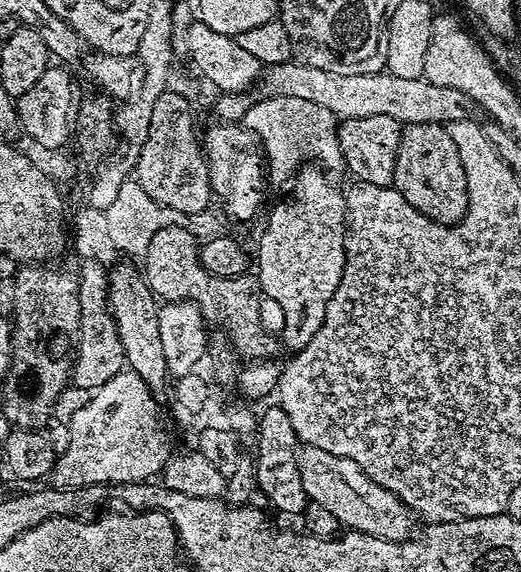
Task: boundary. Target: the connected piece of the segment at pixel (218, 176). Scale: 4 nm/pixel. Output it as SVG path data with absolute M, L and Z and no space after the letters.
M213 122L209 133L204 133L203 147L209 163L209 186L212 195L221 199L222 210L237 224L255 219L261 208L261 168L263 172L257 137L240 123Z

